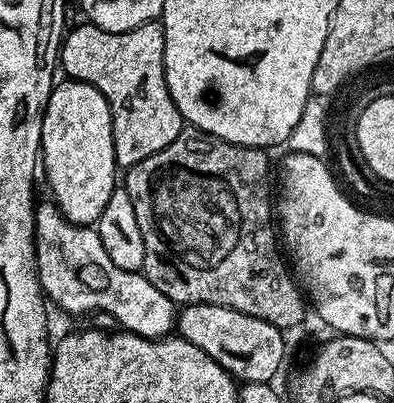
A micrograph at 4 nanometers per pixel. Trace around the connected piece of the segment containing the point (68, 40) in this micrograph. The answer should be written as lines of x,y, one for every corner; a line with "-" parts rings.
148,21
146,25
122,33
112,33
92,23
84,24
75,26
66,37
64,34
59,45
59,65
63,73
65,69
66,78
94,85
103,99
107,99
113,120
117,164
128,167
147,159
147,155
155,155
155,151
163,151
163,147
174,141
183,128
183,118
171,99
165,78
165,30
157,21

